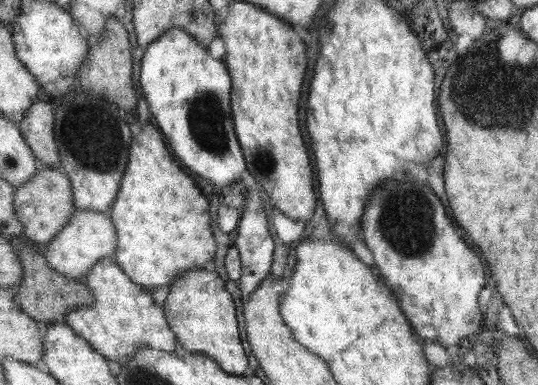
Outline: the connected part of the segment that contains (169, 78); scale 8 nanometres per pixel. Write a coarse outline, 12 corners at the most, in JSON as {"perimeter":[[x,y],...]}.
{"perimeter":[[186,30],[143,49],[140,88],[206,186],[244,172],[231,76]]}

